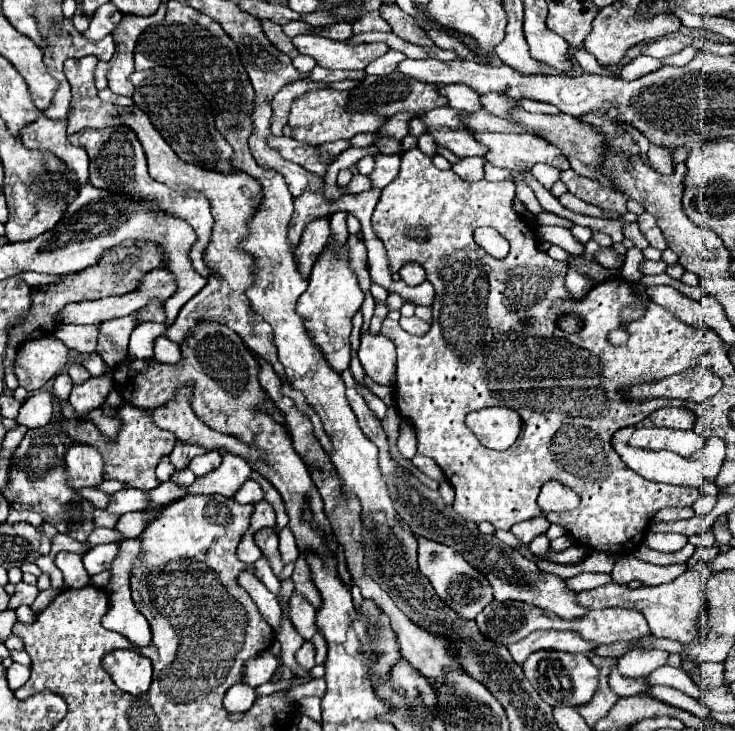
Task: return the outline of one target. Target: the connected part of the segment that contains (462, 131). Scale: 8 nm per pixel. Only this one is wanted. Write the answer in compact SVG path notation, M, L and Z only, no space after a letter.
M451 106L435 108L429 110L427 114L421 116L427 134L435 138L437 146L449 148L455 156L465 158L465 156L485 156L483 144L475 142L471 134L467 134L467 126L459 122L459 110L451 110Z

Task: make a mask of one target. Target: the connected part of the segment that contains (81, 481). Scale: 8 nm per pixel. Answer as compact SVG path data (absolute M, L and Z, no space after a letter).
M73 444L65 454L67 470L71 472L71 486L99 486L103 482L103 456L95 446Z

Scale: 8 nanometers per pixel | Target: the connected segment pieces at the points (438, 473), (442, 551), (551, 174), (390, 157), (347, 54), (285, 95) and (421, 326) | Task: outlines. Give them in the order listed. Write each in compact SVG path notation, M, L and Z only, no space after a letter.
M415 454L413 456L413 460L411 460L423 474L427 474L429 478L433 478L433 480L437 480L437 482L443 482L445 480L445 474L443 474L443 470L431 460L431 458L427 458L427 456L421 456L421 454Z
M421 538L419 540L419 570L429 578L437 596L465 620L475 620L475 616L479 612L483 612L483 608L493 600L493 590L491 590L491 584L487 582L487 578L483 574L479 574L451 546Z
M535 164L535 166L531 168L531 174L533 174L547 190L551 190L553 182L559 180L559 170L555 170L555 168L547 166L547 164Z
M377 154L375 156L375 170L369 176L373 182L373 188L385 188L397 178L399 160L401 160L401 154Z
M299 34L293 40L293 46L305 54L315 58L315 62L323 68L341 68L341 70L365 70L365 66L385 54L389 48L385 44L363 44L363 46L347 46L343 42L333 42L315 34Z
M301 80L301 82L291 82L291 86L283 86L283 90L279 90L279 94L275 94L273 98L273 124L271 124L271 132L275 136L283 136L283 126L289 122L289 114L291 114L291 106L293 102L313 90L321 90L323 84L321 82L309 82L309 80Z
M401 316L399 324L401 324L409 334L417 334L417 336L429 330L429 322L423 322L423 320L417 318L417 316L411 316L411 318L403 318L403 316Z

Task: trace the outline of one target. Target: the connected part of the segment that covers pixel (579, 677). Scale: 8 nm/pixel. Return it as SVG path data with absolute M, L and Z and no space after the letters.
M539 650L527 658L527 662L523 664L523 672L527 680L535 686L539 696L553 708L589 704L599 688L599 668L585 654Z

